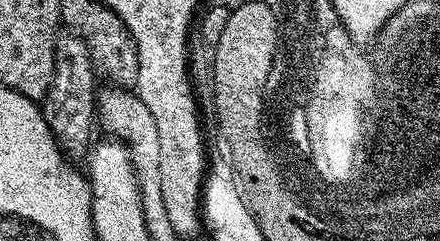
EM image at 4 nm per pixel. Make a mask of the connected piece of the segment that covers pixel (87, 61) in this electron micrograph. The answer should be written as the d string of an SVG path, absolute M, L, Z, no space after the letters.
M70 31L59 34L54 42L53 77L42 108L51 134L67 152L85 154L90 145L88 139L96 119L96 88L92 69L94 62L86 42Z

